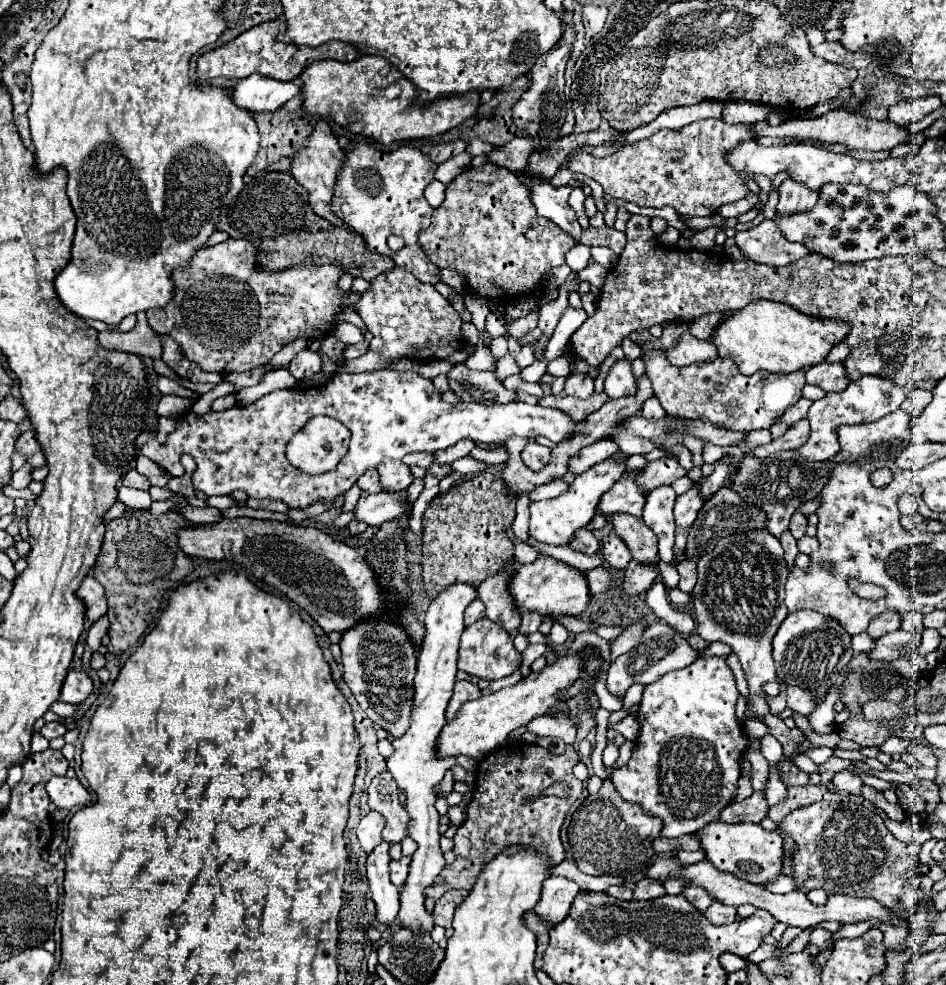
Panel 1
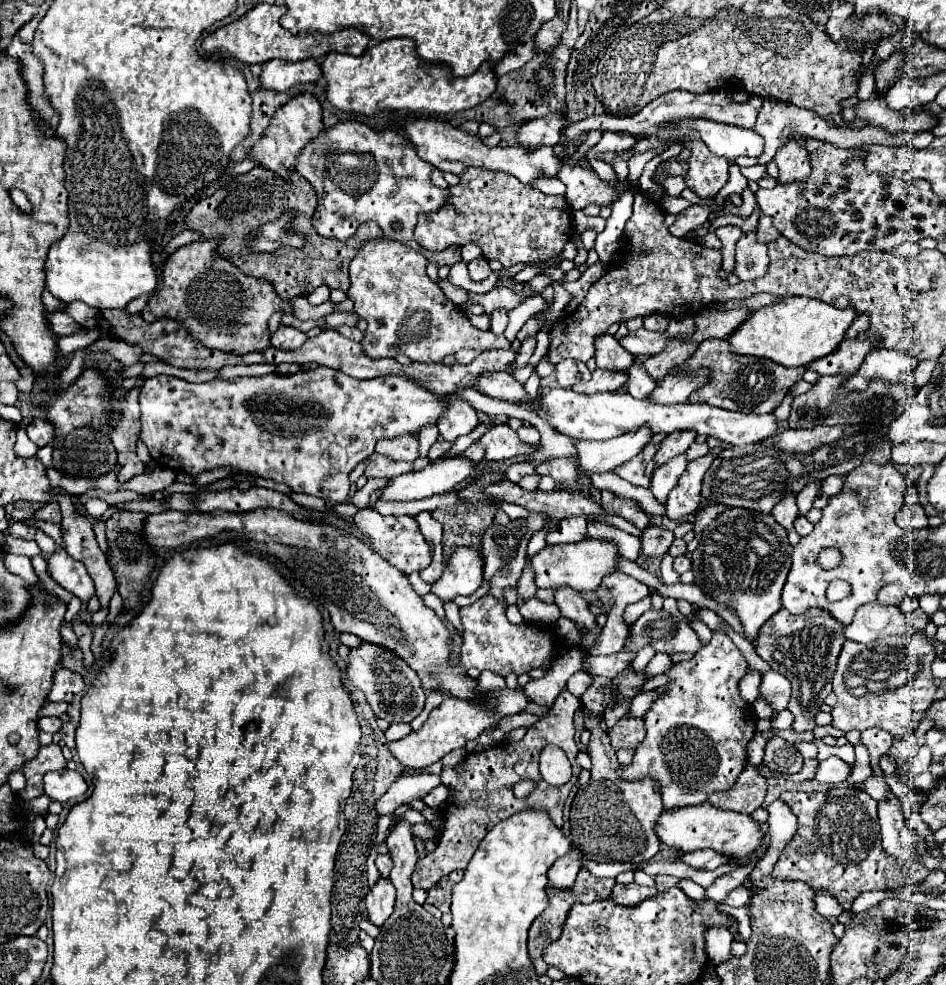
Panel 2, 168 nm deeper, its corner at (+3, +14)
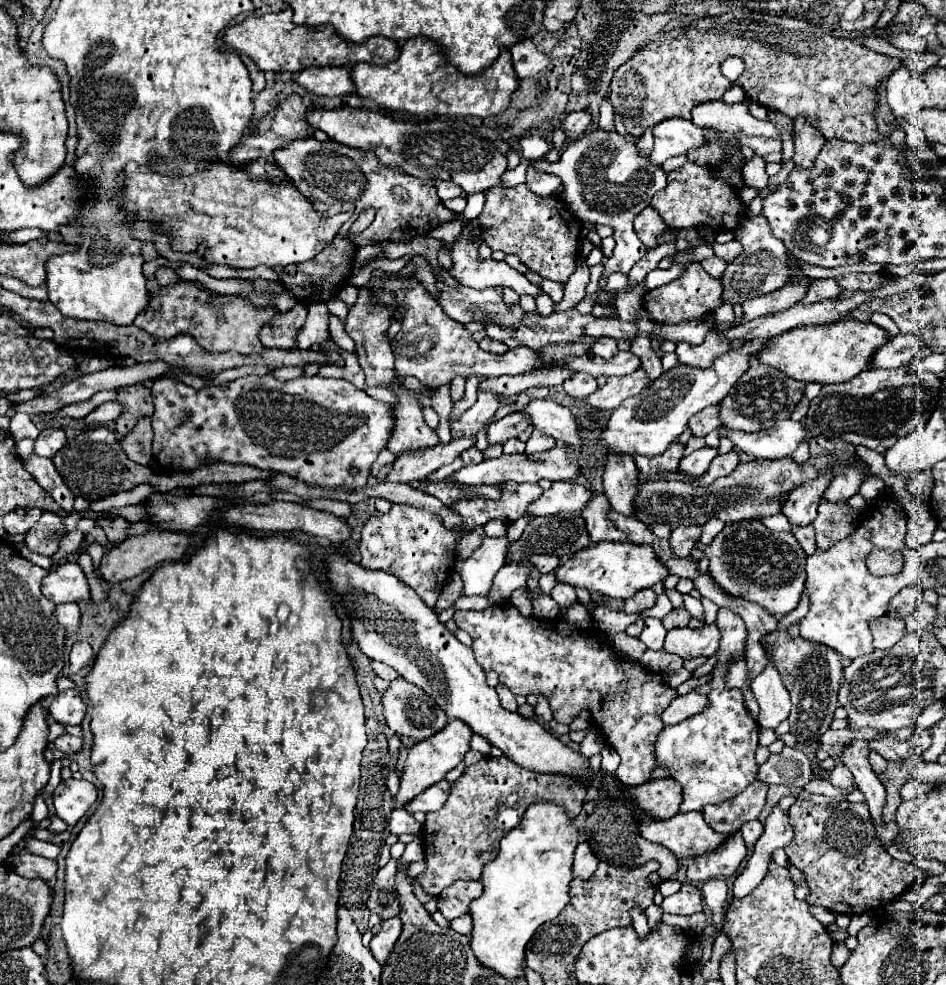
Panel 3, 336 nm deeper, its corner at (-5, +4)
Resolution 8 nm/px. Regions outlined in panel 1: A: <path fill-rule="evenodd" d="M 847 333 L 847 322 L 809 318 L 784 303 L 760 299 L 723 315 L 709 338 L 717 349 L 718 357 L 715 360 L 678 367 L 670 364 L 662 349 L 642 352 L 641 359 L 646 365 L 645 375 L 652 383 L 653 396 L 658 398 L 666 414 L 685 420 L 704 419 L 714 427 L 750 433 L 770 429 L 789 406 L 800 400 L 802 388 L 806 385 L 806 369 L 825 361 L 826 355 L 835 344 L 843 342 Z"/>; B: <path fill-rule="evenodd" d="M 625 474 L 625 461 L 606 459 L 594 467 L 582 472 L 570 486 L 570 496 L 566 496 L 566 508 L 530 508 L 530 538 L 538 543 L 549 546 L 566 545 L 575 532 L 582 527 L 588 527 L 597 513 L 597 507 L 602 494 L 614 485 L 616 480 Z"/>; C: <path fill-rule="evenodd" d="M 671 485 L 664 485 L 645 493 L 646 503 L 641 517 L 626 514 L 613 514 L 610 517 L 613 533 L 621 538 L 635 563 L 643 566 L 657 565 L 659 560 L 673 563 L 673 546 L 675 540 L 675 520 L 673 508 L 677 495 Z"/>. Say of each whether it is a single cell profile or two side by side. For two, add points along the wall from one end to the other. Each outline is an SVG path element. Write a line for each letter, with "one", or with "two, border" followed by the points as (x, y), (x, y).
A: two, border (718, 357), (729, 358), (745, 375), (758, 370), (783, 373), (800, 368), (805, 370)
B: one
C: two, border (641, 517), (642, 521), (656, 536), (659, 559)

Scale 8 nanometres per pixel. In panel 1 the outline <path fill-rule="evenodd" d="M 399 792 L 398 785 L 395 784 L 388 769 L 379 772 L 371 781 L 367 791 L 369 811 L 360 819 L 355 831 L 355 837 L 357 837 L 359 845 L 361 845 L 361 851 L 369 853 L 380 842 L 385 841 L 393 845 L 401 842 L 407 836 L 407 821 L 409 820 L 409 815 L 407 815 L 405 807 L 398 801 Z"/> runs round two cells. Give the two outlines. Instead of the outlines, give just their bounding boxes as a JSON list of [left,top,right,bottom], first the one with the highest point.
[[367,769,409,845],[355,811,385,853]]

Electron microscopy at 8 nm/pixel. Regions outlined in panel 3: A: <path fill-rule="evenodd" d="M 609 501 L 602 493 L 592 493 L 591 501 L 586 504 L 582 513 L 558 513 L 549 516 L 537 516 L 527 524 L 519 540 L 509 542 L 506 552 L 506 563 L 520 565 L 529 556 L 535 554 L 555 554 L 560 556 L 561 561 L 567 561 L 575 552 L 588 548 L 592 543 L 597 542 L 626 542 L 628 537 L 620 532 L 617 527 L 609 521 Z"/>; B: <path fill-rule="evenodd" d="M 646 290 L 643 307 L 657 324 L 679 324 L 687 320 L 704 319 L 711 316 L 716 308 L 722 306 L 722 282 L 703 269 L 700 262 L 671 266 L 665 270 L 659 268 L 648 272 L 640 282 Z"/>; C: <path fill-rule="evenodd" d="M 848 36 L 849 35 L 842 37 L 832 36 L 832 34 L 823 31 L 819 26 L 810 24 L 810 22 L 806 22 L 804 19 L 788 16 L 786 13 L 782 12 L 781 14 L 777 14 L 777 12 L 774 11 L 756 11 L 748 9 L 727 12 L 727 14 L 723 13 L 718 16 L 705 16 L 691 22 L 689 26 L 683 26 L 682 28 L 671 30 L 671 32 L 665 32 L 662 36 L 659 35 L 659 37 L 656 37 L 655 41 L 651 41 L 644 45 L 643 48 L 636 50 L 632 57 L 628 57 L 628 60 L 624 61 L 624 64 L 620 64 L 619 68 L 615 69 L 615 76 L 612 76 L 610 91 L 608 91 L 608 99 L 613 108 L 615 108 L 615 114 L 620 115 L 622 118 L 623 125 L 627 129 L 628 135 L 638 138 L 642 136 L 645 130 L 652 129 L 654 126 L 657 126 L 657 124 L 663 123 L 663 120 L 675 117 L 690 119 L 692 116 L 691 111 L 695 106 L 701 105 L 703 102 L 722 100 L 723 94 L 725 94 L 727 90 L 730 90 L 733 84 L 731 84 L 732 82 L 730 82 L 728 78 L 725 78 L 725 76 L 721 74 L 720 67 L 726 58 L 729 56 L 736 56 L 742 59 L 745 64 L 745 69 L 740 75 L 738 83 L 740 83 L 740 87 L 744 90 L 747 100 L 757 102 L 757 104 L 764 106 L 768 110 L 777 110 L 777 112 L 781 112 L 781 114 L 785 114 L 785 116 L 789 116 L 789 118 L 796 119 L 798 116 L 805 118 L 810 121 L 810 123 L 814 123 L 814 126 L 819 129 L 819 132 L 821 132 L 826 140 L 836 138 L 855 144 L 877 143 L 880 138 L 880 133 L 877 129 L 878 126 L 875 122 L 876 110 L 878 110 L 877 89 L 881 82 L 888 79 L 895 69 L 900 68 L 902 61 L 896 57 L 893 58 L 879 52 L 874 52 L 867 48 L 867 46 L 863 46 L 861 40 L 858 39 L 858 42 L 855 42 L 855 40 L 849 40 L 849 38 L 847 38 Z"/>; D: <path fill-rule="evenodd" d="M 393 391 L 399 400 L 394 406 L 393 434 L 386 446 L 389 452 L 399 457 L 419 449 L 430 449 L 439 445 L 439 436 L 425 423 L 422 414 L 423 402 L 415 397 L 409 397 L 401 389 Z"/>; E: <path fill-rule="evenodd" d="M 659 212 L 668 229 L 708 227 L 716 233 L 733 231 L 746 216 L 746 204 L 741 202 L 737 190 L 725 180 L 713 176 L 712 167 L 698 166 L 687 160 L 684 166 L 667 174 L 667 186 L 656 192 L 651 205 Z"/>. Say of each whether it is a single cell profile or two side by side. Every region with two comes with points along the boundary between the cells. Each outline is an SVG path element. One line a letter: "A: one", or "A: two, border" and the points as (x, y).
A: two, border (582, 513), (586, 528), (591, 543)
B: two, border (685, 266), (676, 277), (646, 291)
C: one
D: one
E: one

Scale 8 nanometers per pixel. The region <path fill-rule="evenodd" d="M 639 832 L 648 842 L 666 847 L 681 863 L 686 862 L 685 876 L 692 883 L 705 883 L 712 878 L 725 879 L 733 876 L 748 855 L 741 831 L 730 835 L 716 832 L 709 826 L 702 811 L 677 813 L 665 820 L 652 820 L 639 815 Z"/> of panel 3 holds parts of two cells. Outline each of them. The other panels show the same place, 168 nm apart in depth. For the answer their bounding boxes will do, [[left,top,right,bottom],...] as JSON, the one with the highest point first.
[[639,811,728,863],[685,831,747,883]]

